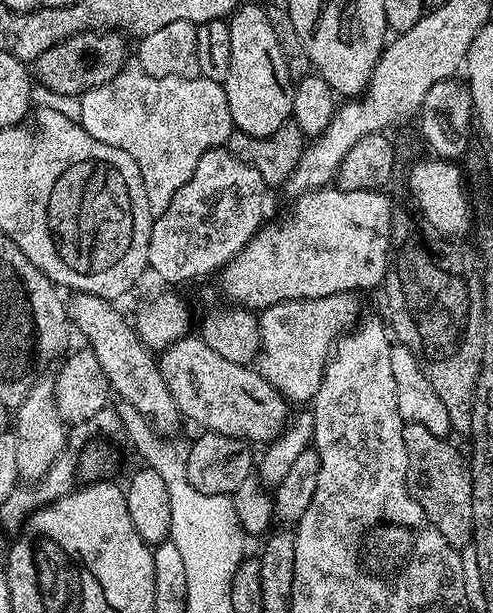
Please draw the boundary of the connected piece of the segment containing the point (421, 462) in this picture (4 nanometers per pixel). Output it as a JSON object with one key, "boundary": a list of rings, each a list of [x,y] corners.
{"boundary":[[[403,424],[404,448],[408,450],[406,486],[420,503],[424,515],[455,547],[466,547],[472,542],[472,479],[467,458],[446,437],[437,437],[428,427]]]}

